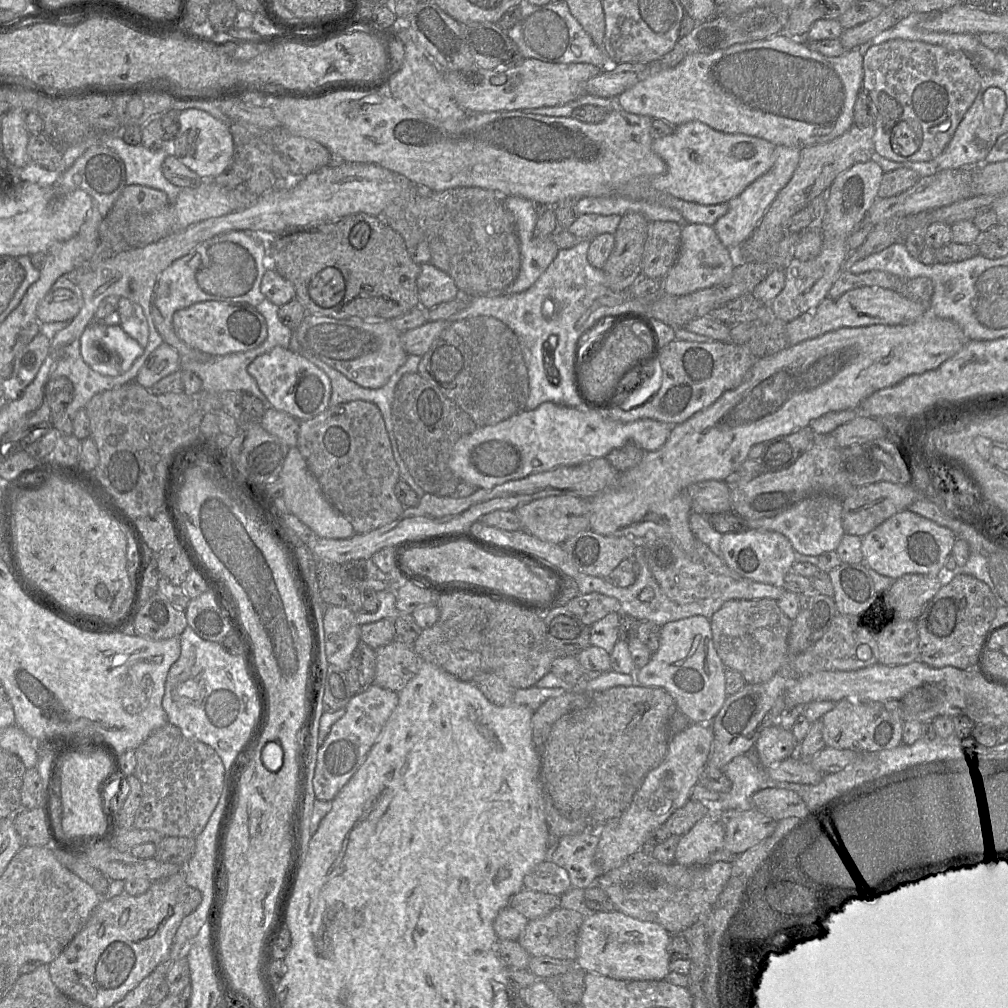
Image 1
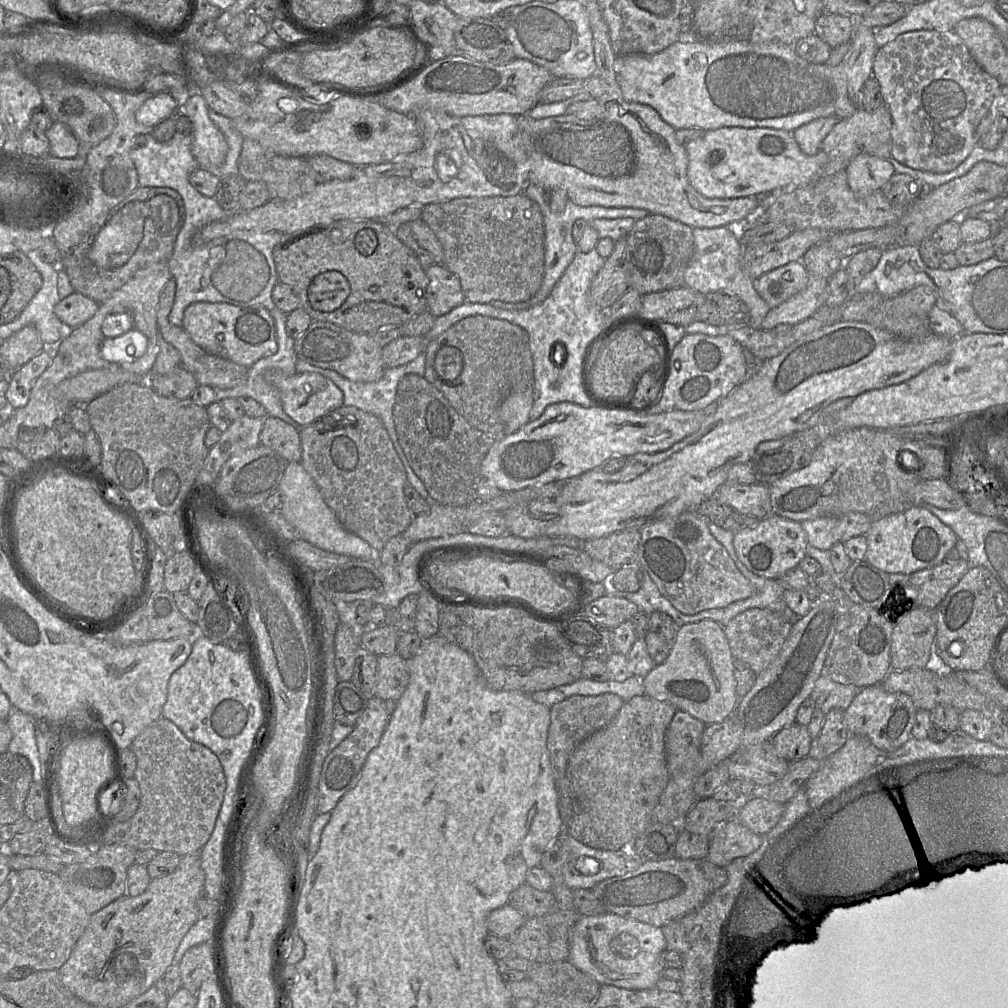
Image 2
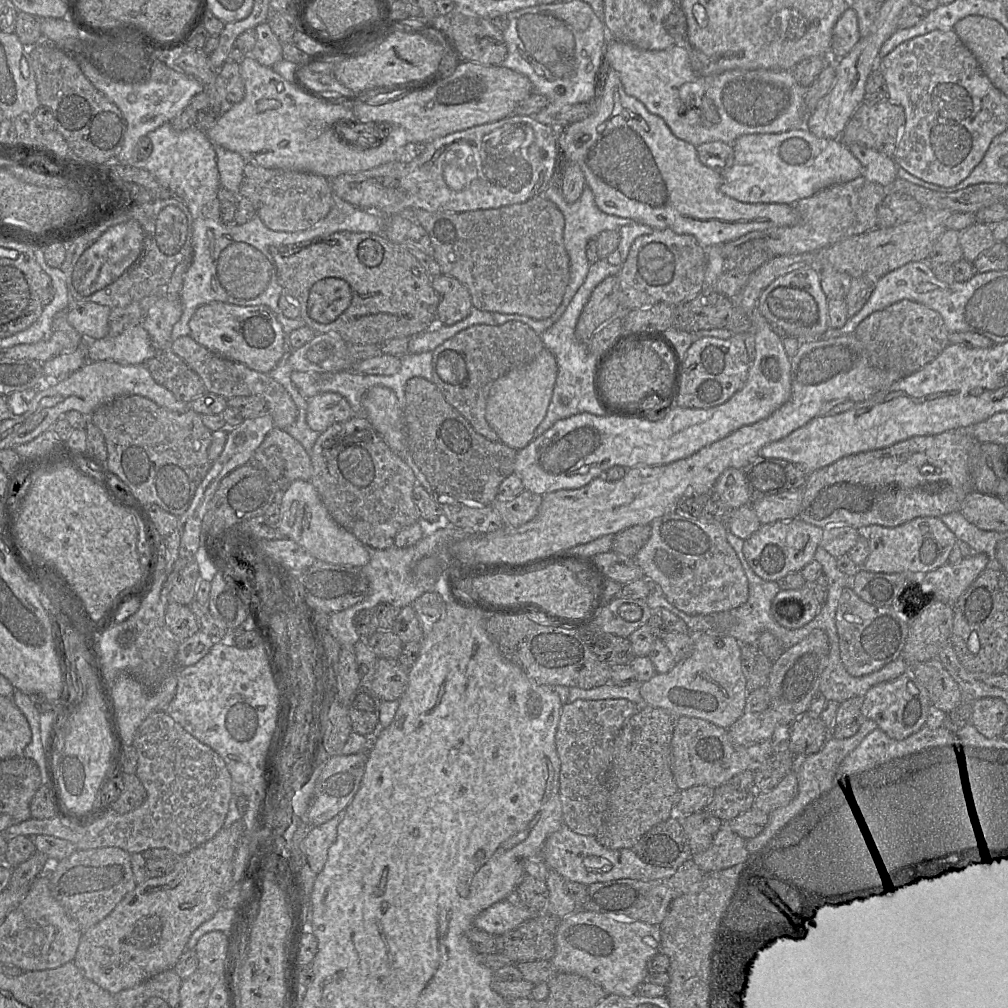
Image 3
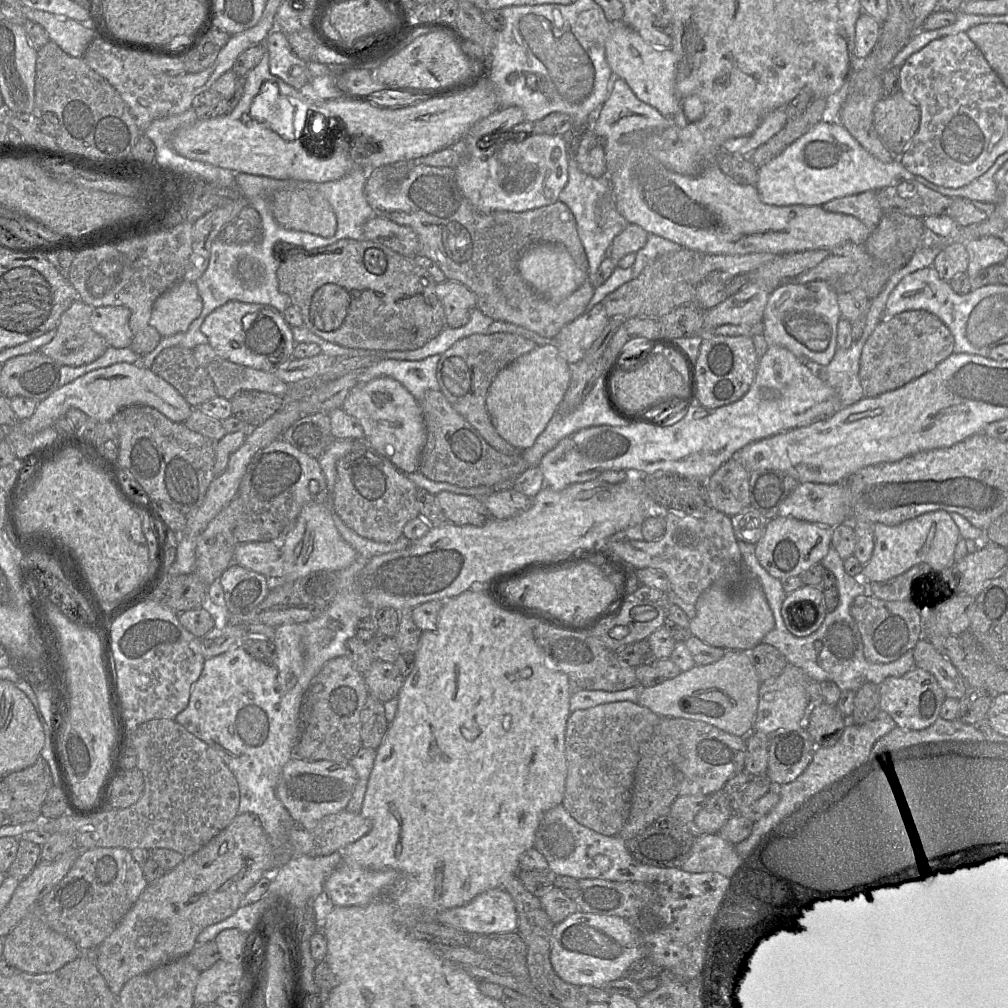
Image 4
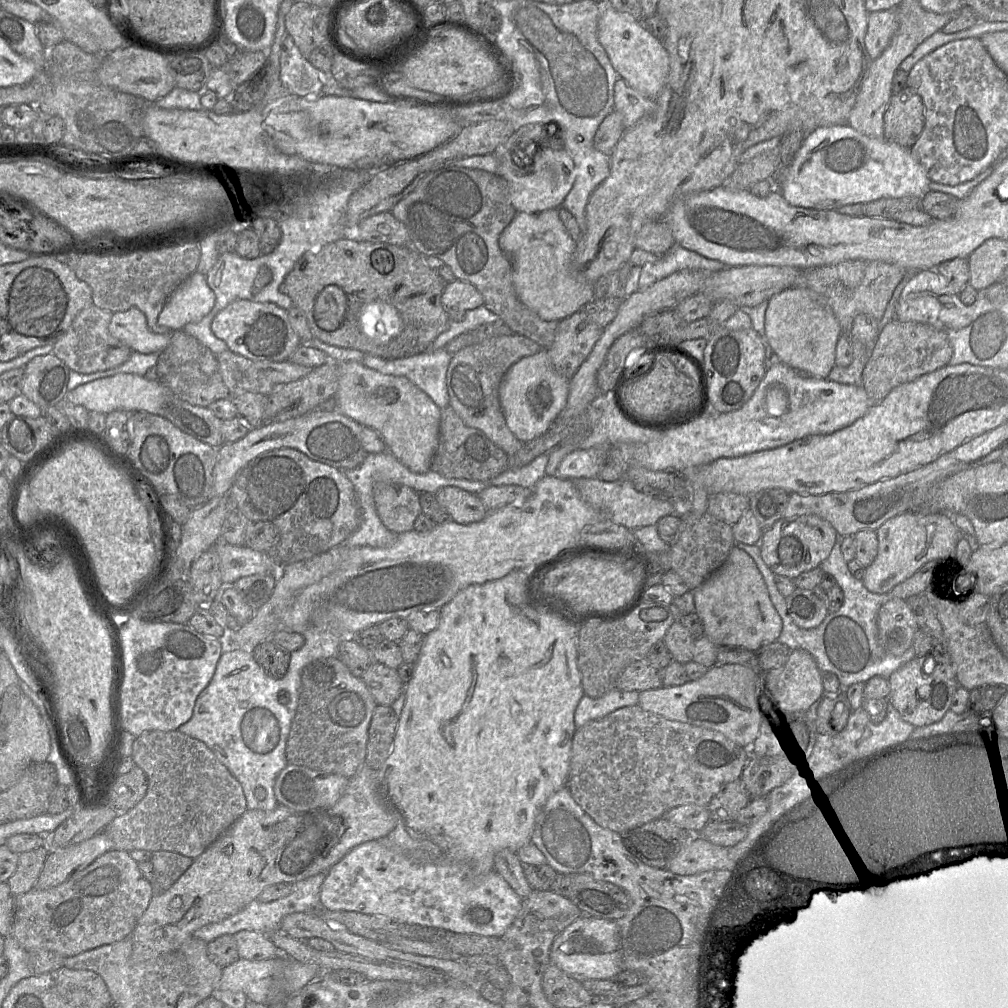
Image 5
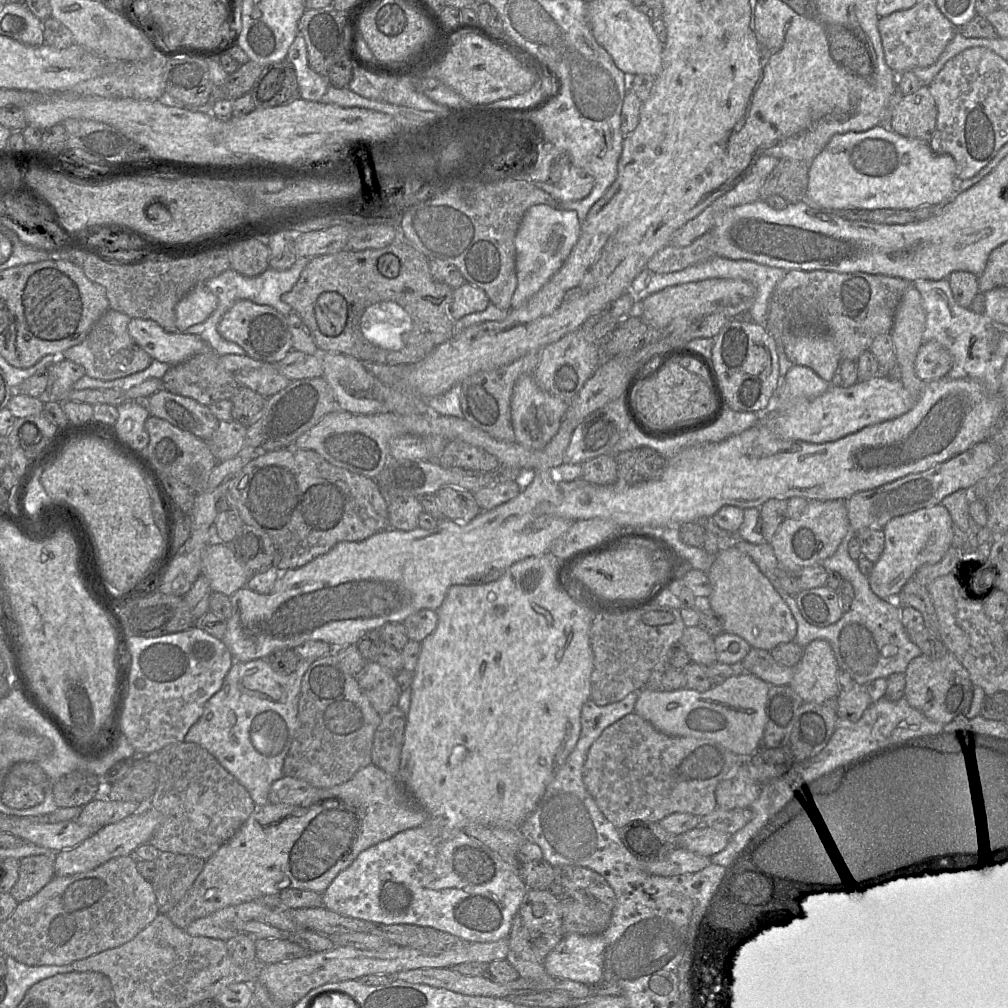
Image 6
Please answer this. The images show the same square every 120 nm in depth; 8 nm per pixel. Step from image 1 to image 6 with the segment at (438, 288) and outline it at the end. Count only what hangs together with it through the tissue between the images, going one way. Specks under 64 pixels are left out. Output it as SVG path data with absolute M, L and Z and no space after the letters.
M469 283L453 289L450 317L456 321L468 314L484 311L490 304L486 293Z

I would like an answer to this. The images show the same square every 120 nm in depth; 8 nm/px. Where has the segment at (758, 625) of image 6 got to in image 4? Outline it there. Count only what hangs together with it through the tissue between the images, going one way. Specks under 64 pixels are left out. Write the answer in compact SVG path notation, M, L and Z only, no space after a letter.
M750 582L742 595L734 595L730 586L712 584L698 598L696 616L690 622L692 635L726 650L750 651L775 627L773 612L760 585Z

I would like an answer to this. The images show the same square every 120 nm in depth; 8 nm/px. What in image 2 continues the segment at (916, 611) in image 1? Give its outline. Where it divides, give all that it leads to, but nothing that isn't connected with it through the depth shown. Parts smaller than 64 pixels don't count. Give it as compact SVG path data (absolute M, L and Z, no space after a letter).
M960 559L957 563L944 561L912 573L907 584L900 588L897 603L892 609L901 612L906 607L918 607L934 611L969 569L967 561Z

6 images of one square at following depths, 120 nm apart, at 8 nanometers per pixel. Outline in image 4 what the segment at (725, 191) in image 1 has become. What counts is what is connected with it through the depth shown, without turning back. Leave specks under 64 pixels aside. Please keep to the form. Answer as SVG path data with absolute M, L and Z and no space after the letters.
M820 121L795 140L782 153L758 168L755 187L762 202L776 206L822 206L835 198L858 194L868 190L880 190L900 179L910 179L910 173L896 158L884 163L866 151L839 122Z

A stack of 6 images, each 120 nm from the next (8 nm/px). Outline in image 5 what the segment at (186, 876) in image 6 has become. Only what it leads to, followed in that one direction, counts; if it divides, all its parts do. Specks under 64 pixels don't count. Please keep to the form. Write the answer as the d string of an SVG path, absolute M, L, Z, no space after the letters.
M172 851L152 853L151 862L154 867L152 888L154 894L167 891L180 876L192 865L191 857Z

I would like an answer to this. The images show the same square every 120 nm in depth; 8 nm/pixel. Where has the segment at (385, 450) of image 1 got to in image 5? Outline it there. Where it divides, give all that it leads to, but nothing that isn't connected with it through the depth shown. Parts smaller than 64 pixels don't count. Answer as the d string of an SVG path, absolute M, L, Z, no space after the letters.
M375 483L373 498L377 514L383 525L395 534L412 530L417 516L422 513L419 504L419 493L406 485Z

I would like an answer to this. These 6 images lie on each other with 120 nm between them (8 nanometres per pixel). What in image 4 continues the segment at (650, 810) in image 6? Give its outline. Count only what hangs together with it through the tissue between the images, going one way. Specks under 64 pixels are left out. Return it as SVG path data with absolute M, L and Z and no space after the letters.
M630 701L609 702L576 710L570 713L566 723L567 776L561 804L579 824L605 836L619 834L631 808L632 785L640 759L640 746L656 736L664 740L667 758L679 774L679 796L708 796L723 789L730 778L743 771L746 738L729 734L706 722L661 716Z

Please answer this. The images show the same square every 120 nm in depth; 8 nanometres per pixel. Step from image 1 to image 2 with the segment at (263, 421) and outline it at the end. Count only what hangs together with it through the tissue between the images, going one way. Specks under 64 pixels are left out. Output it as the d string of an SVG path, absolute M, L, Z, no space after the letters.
M266 415L260 433L260 444L269 447L287 462L300 462L302 457L299 428L280 418Z

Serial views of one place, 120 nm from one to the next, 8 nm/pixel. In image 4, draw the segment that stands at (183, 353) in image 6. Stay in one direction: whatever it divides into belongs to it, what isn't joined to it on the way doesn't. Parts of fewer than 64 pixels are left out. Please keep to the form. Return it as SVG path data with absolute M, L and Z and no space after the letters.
M124 306L95 307L90 324L109 347L129 348L132 343L130 316L130 310Z

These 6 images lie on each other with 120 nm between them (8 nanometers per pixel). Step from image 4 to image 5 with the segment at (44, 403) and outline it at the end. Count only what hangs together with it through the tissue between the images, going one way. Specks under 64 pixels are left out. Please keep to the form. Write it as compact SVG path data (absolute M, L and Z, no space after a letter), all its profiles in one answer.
M118 373L111 377L100 378L81 384L66 393L64 401L81 405L88 411L96 411L105 415L113 411L133 413L144 411L163 417L163 411L175 395L157 380L149 380L144 376L130 373Z

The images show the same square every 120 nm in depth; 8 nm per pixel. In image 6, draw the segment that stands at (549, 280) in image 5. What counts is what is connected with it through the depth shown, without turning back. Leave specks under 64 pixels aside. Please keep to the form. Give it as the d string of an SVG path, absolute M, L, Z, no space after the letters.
M537 204L525 212L515 236L517 286L511 309L523 306L562 267L580 234L581 222L573 210Z

